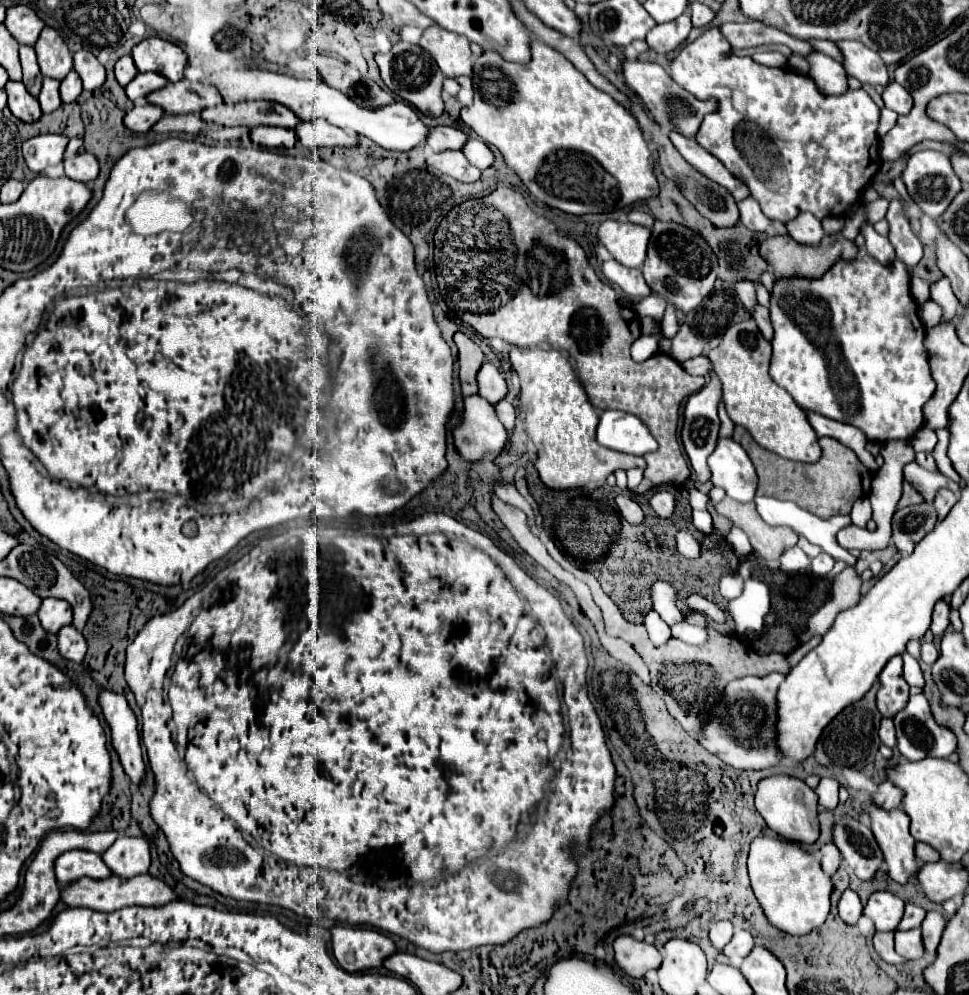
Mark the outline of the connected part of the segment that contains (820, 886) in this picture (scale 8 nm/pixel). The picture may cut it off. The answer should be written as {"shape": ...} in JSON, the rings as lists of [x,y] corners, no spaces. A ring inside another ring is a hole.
{"shape":[[[756,837],[748,853],[748,871],[752,891],[774,927],[790,935],[806,935],[826,921],[832,893],[830,877],[800,845],[788,843],[784,839]]]}

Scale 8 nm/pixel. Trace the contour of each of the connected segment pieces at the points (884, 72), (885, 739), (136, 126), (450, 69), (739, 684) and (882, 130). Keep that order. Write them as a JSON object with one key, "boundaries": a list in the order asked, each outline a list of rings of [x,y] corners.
{"boundaries":[[[[840,41],[838,47],[844,55],[844,69],[850,77],[856,77],[862,83],[870,83],[874,87],[888,85],[888,69],[880,55],[860,41]]],[[[882,719],[880,721],[880,729],[878,729],[878,735],[882,739],[882,743],[890,749],[896,747],[896,735],[894,735],[894,723],[892,719]]],[[[148,103],[134,105],[126,115],[124,115],[124,125],[134,131],[134,133],[146,133],[150,127],[164,115],[160,107],[152,107]]],[[[432,25],[424,31],[420,45],[432,55],[446,77],[456,79],[460,75],[472,75],[474,55],[468,39]]],[[[772,673],[768,677],[742,677],[742,679],[736,679],[736,683],[728,683],[724,699],[710,711],[708,727],[702,731],[700,743],[708,751],[716,753],[724,763],[736,769],[766,769],[766,767],[778,765],[782,757],[774,743],[776,739],[776,699],[774,695],[782,679],[784,677],[780,673]]],[[[886,107],[880,110],[880,119],[877,129],[877,134],[879,137],[884,136],[890,129],[895,126],[897,117],[898,115],[896,115],[894,111],[890,111],[890,109],[887,109]]]]}

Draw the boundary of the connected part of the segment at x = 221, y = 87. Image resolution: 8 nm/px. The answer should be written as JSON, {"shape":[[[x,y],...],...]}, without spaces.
{"shape":[[[244,69],[244,71],[218,71],[208,77],[208,83],[212,83],[220,93],[224,103],[238,103],[238,101],[250,101],[250,99],[264,99],[264,101],[274,101],[280,103],[288,109],[294,111],[294,115],[302,121],[310,121],[316,117],[326,119],[328,123],[342,127],[346,131],[356,131],[358,135],[364,135],[378,143],[384,149],[390,151],[410,151],[416,145],[424,143],[428,137],[430,127],[426,127],[420,119],[420,113],[404,103],[396,101],[388,107],[380,109],[362,109],[358,107],[348,95],[342,91],[330,87],[324,83],[320,77],[316,79],[296,79],[280,73],[270,73],[270,71],[260,71],[260,69]]]}

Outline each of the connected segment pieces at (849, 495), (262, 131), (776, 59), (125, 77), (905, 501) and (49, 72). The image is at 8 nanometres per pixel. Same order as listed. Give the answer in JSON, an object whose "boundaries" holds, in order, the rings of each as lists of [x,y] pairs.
{"boundaries":[[[[736,425],[734,439],[746,449],[750,455],[756,473],[758,473],[758,495],[770,495],[782,501],[794,501],[798,507],[828,519],[832,515],[848,515],[852,509],[852,503],[860,497],[868,497],[868,491],[872,489],[872,471],[860,463],[856,453],[842,443],[838,443],[832,437],[822,437],[822,457],[816,463],[796,463],[788,461],[764,447],[760,447],[744,427]]],[[[254,127],[250,129],[250,139],[268,149],[292,149],[296,145],[294,131],[284,127]]],[[[764,51],[764,53],[754,53],[752,55],[754,61],[762,63],[762,65],[770,65],[770,67],[784,67],[786,65],[786,57],[778,51]]],[[[124,55],[116,61],[116,79],[122,87],[126,87],[136,77],[136,73],[138,73],[138,69],[136,69],[134,59],[130,55]]],[[[904,481],[904,483],[902,483],[902,497],[900,497],[900,501],[898,501],[898,507],[916,505],[916,503],[922,503],[922,501],[924,501],[922,495],[920,495],[908,481]]],[[[44,27],[34,49],[38,55],[38,65],[42,75],[60,81],[72,69],[72,55],[62,37],[52,27]]]]}

